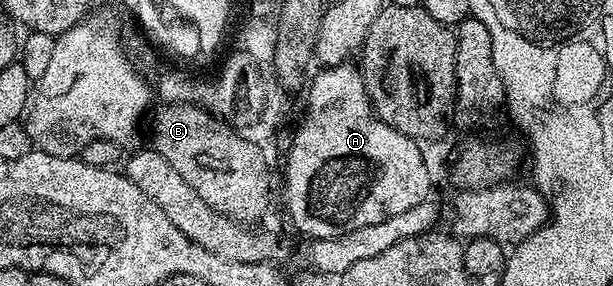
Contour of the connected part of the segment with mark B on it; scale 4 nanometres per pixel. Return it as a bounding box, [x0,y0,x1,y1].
[148,102,270,226]

